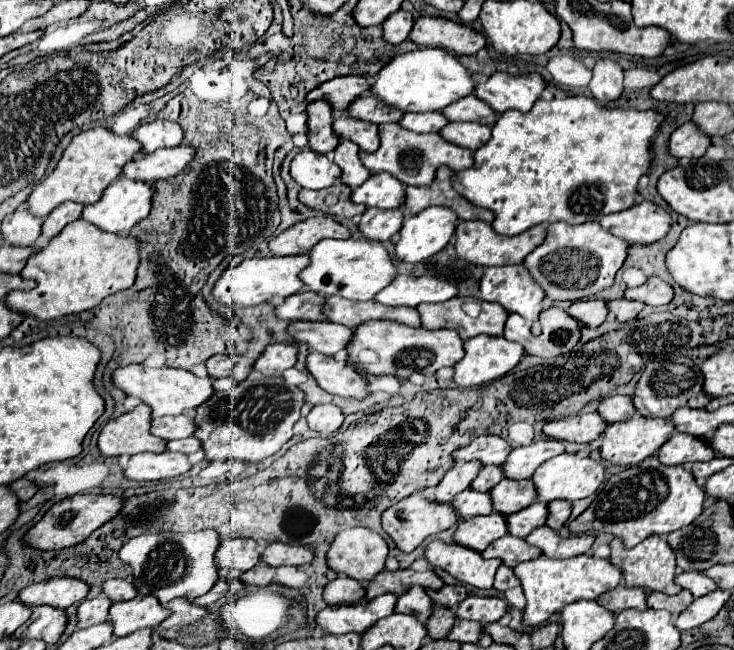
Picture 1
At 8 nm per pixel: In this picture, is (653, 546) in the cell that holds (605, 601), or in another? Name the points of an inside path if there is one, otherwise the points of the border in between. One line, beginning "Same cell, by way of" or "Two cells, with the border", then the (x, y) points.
Two cells, with the border (622, 583), (624, 583), (626, 587), (643, 588), (643, 590), (646, 590), (648, 592)

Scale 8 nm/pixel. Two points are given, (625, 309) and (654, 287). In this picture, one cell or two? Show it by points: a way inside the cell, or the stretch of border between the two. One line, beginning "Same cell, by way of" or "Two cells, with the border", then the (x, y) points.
Two cells, with the border (624, 297), (631, 300), (644, 302), (647, 305), (647, 308)

